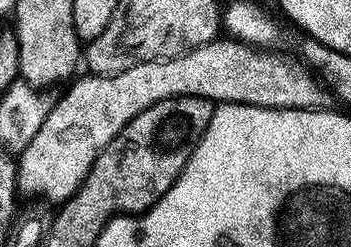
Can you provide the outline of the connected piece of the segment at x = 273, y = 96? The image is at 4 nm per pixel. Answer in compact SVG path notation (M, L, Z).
M217 37L198 49L188 51L173 59L155 59L153 63L134 65L117 75L85 74L85 79L77 78L68 86L68 92L52 105L52 112L42 121L42 129L34 133L30 145L19 152L16 164L16 185L21 196L45 195L53 205L67 201L80 187L86 173L94 165L98 153L118 137L118 133L142 109L150 109L163 99L173 99L179 95L193 95L210 99L217 104L241 103L251 107L266 109L324 109L329 106L330 96L315 74L299 58L279 55L276 49L249 47L247 43L237 43L230 37Z

